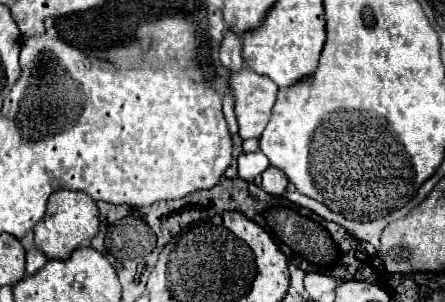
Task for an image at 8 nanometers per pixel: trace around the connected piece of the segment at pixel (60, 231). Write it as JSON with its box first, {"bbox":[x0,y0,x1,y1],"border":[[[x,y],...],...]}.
{"bbox":[35,189,99,259],"border":[[[59,189],[51,193],[47,203],[45,217],[35,225],[35,245],[49,257],[49,259],[65,259],[77,249],[83,241],[89,241],[99,231],[99,211],[95,201],[83,191],[67,191]]]}

